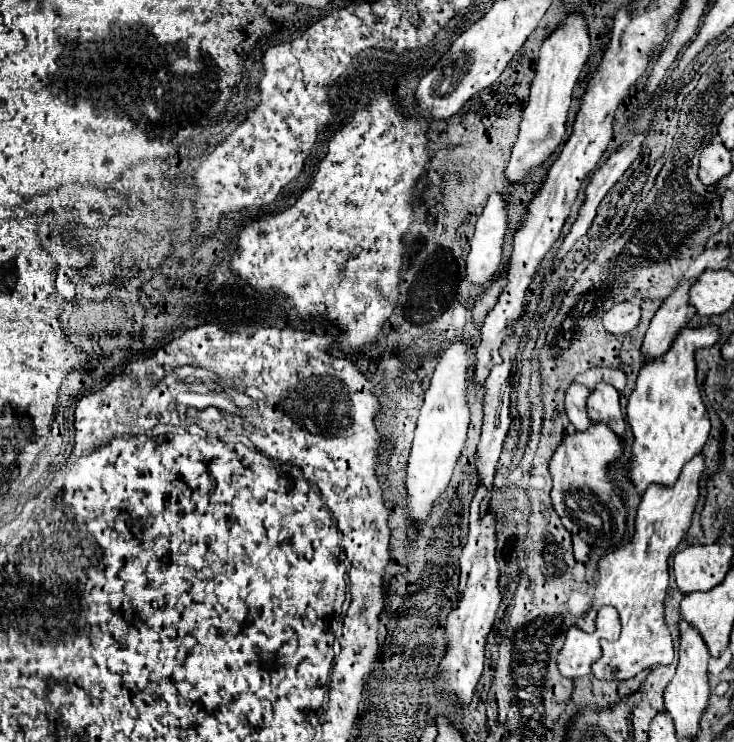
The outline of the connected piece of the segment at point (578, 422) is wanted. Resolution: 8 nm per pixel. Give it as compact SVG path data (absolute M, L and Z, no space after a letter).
M572 384L566 392L566 414L570 418L570 422L574 424L576 430L588 430L590 428L590 418L588 418L588 410L586 410L586 400L590 396L590 390L582 384Z

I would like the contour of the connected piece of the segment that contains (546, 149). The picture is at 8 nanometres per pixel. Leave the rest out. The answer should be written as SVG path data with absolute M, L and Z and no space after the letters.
M570 14L558 30L554 30L542 44L538 64L536 64L536 78L530 88L530 100L524 108L524 116L520 122L520 134L512 148L510 164L506 170L508 182L512 186L524 184L524 178L540 168L550 156L562 146L566 134L566 120L568 108L572 102L572 90L580 76L582 66L586 64L590 54L590 38L586 30L586 22L580 14Z

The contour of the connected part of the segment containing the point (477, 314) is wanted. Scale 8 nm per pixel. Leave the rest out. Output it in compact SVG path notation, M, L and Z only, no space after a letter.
M502 272L500 280L498 280L498 282L492 282L492 284L486 288L484 296L474 304L474 326L476 326L476 328L482 326L482 322L484 322L486 314L488 314L488 310L496 304L498 294L500 294L500 290L504 288L504 284L506 284L506 272Z

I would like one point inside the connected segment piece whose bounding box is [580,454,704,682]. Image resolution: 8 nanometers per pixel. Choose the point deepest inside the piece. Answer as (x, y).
(634, 579)

